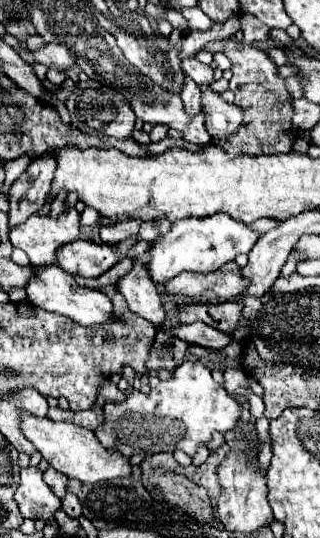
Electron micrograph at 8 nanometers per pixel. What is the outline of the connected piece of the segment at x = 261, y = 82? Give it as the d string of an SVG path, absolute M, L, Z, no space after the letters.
M234 37L224 41L210 41L204 45L208 53L224 53L232 63L232 79L230 91L236 95L236 105L244 109L242 125L238 133L228 135L224 141L214 141L228 155L268 155L268 153L288 153L292 143L296 141L296 131L290 123L292 119L292 101L290 93L284 87L282 77L276 73L276 65L260 51L256 45L246 45L236 41Z

